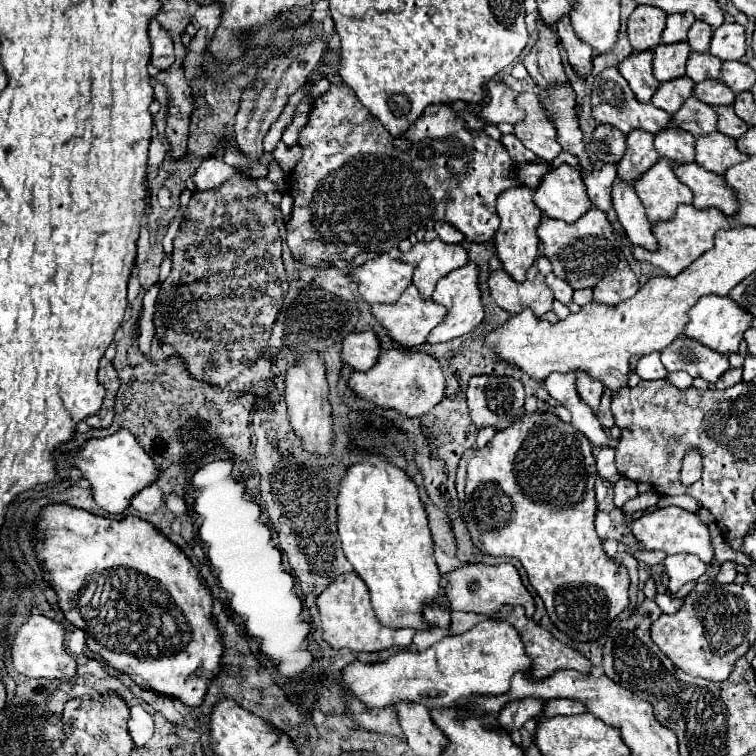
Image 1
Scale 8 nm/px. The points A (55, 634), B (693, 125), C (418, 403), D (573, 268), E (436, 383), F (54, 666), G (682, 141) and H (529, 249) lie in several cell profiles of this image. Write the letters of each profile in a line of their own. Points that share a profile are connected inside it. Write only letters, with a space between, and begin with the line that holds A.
A F
B
C E
D
G
H

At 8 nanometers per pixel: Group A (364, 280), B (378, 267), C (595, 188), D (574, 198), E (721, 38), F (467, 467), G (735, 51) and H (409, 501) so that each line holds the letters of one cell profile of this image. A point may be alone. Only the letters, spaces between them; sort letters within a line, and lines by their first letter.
A B
C
D
E G
F
H

